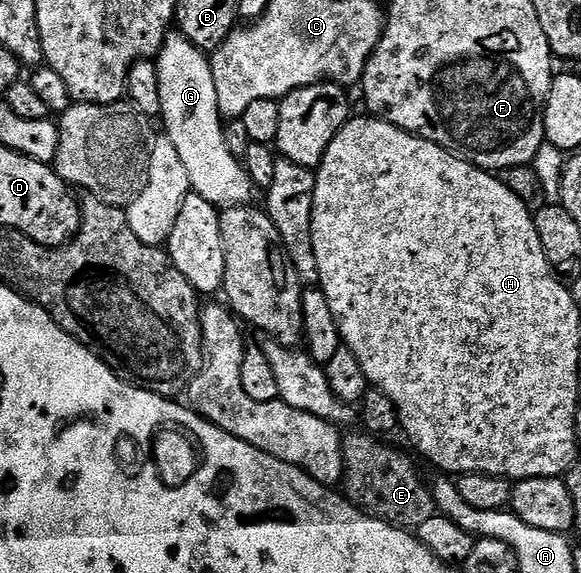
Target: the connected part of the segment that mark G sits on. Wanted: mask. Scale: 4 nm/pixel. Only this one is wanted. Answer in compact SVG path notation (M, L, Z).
M172 30L164 39L154 63L158 70L158 98L162 98L159 115L159 119L164 120L162 132L170 142L174 142L174 150L178 150L178 155L182 157L186 174L190 177L192 192L206 198L206 202L216 205L220 210L248 204L252 192L254 193L254 185L252 179L248 177L248 171L244 169L241 157L230 154L230 150L226 147L225 121L218 110L218 90L214 90L211 59L200 49L195 48L179 30Z

